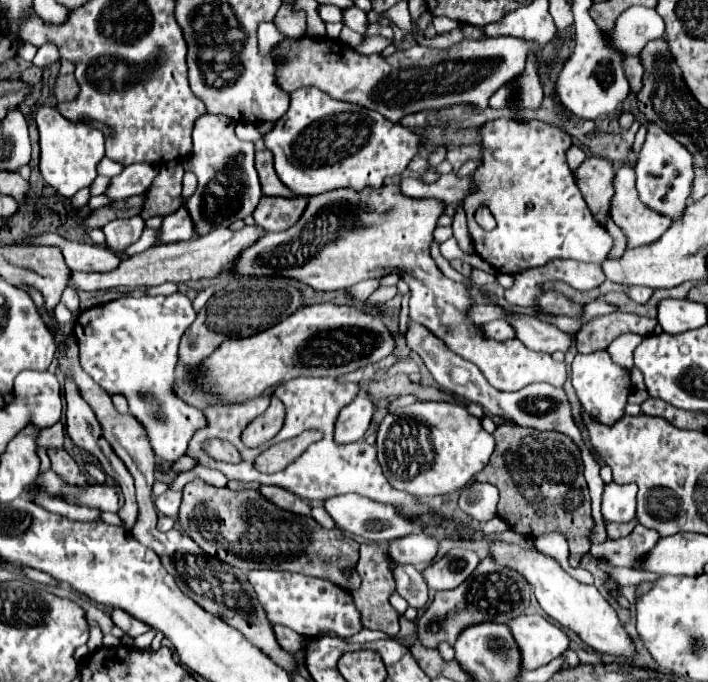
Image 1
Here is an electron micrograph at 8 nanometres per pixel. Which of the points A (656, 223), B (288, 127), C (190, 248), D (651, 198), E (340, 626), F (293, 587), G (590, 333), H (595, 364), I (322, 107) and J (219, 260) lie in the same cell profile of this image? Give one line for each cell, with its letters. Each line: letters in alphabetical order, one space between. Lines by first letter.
A
B I
C J
D
E F
G
H

